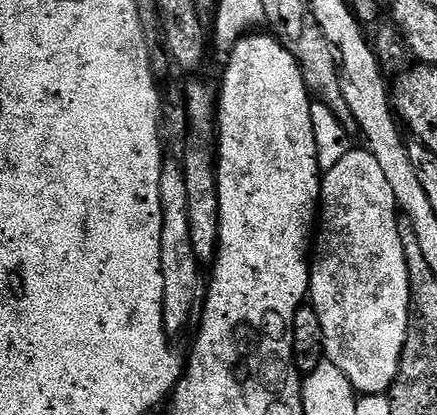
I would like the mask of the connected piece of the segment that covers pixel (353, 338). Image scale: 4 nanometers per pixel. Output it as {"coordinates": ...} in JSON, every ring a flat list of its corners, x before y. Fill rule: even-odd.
{"coordinates":[[351,148,336,164,336,168,322,174,322,196,320,199,320,213,316,218,316,237,312,242,312,261,310,263,310,293,309,305,320,316,320,328,324,332,325,357,329,362,348,378,355,391,362,396,382,396,389,391,396,380,400,368,400,356,404,348,404,340,408,332,410,319,410,281,408,280,408,264,404,260,404,244,400,240,400,211,396,204,396,196,392,192,392,184,388,184,376,156,372,156,365,148]]}

